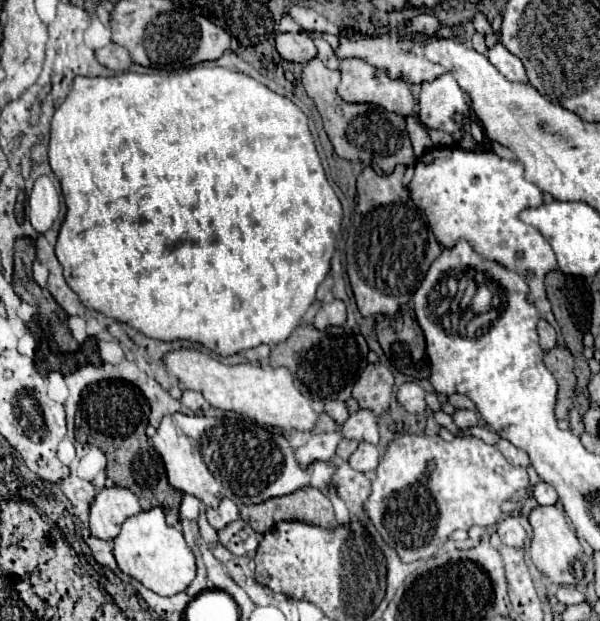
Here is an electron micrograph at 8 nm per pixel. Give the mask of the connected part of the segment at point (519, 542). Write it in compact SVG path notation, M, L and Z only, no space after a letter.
M512 515L504 517L500 523L498 523L498 535L502 539L504 545L510 545L510 547L522 547L524 545L524 539L526 539L526 531L524 527L520 525L520 521Z

